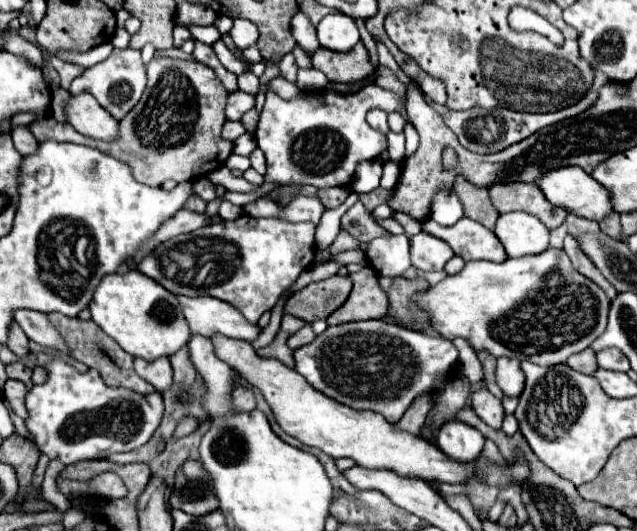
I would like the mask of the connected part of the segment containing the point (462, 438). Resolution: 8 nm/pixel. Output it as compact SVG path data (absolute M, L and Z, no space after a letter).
M447 421L439 427L437 433L437 445L443 449L449 457L457 461L473 461L483 451L485 437L475 427L463 423L463 421Z

